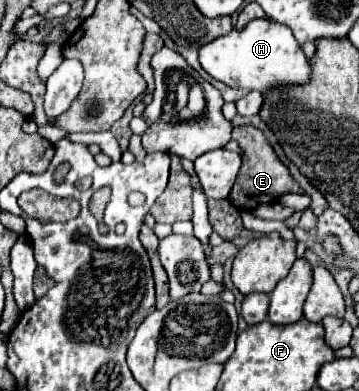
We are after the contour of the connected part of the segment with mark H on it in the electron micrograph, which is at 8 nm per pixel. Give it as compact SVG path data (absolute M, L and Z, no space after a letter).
M269 17L253 19L243 29L233 27L227 35L203 45L199 49L199 63L213 79L233 89L259 91L263 95L281 85L307 85L311 81L309 59L291 29Z

